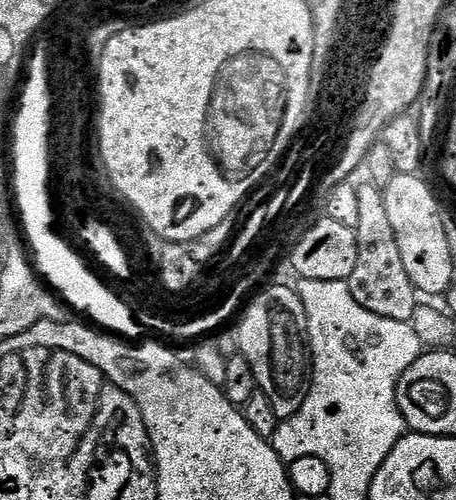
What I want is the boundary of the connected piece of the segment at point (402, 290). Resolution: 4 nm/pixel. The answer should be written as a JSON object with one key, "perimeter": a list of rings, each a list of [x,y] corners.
{"perimeter":[[[372,183],[362,184],[359,188],[359,223],[355,236],[355,271],[351,271],[348,279],[355,303],[359,303],[359,307],[367,307],[367,311],[374,315],[383,315],[383,319],[412,322],[419,304],[419,294],[415,283],[411,283],[411,275],[407,275],[407,267],[403,267],[399,242],[395,239],[395,231],[387,215],[385,194]]]}

